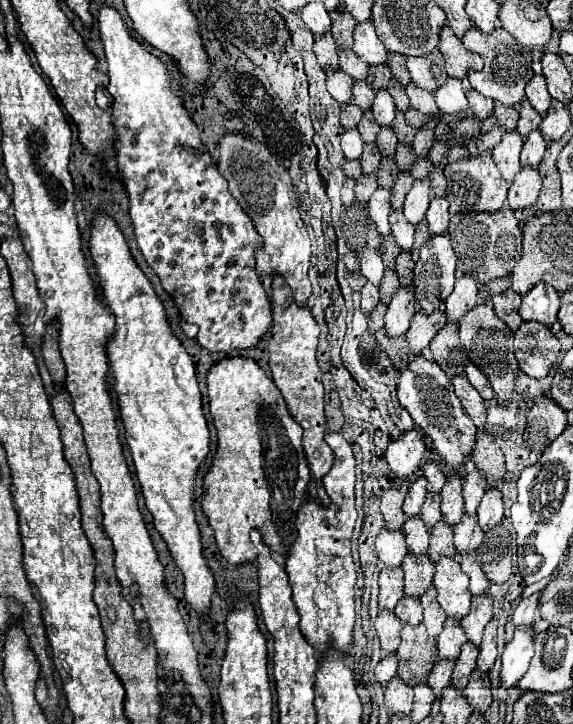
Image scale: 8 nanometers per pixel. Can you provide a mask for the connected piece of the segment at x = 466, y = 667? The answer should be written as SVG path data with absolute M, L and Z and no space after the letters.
M464 643L462 653L456 659L456 665L452 671L452 687L456 687L458 693L462 693L464 687L468 685L468 677L476 667L476 657L478 657L478 649L472 647L472 643Z

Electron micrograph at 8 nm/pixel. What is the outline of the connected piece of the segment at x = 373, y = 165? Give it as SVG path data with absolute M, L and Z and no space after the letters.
M374 143L364 145L364 153L360 157L360 163L362 163L362 169L364 169L366 175L374 175L378 171L380 159L382 159L382 155L380 155L380 151L378 151L378 147Z

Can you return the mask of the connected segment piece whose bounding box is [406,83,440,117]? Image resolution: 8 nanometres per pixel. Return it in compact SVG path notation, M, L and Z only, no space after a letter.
M412 83L412 85L406 87L406 95L410 97L410 107L420 111L422 115L432 115L432 117L440 115L440 109L436 107L432 93L426 93L424 89L420 89Z

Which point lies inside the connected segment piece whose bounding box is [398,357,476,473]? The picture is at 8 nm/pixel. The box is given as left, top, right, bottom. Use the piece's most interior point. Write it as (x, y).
(424, 390)

